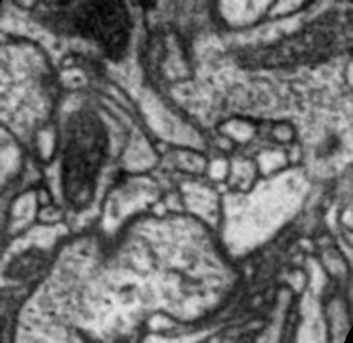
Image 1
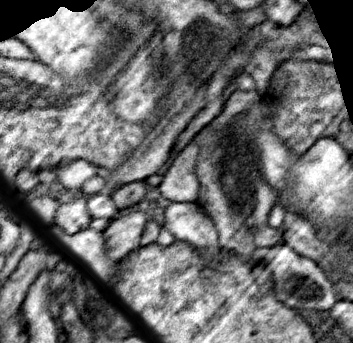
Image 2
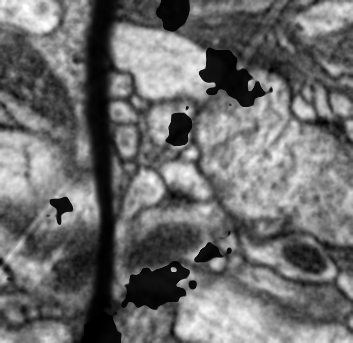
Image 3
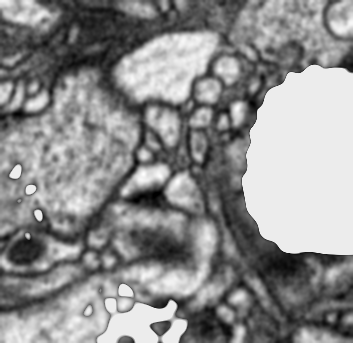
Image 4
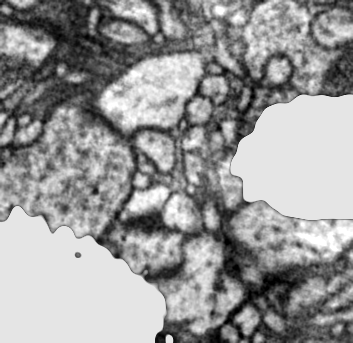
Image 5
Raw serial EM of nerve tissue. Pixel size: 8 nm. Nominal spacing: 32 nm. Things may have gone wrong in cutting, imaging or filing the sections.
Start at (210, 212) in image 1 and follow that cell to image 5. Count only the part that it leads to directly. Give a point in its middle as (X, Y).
(159, 146)

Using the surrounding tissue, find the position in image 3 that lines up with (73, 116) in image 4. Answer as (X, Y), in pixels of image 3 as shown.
(268, 122)

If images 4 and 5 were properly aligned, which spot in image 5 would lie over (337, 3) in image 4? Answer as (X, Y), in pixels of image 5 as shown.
(323, 15)

